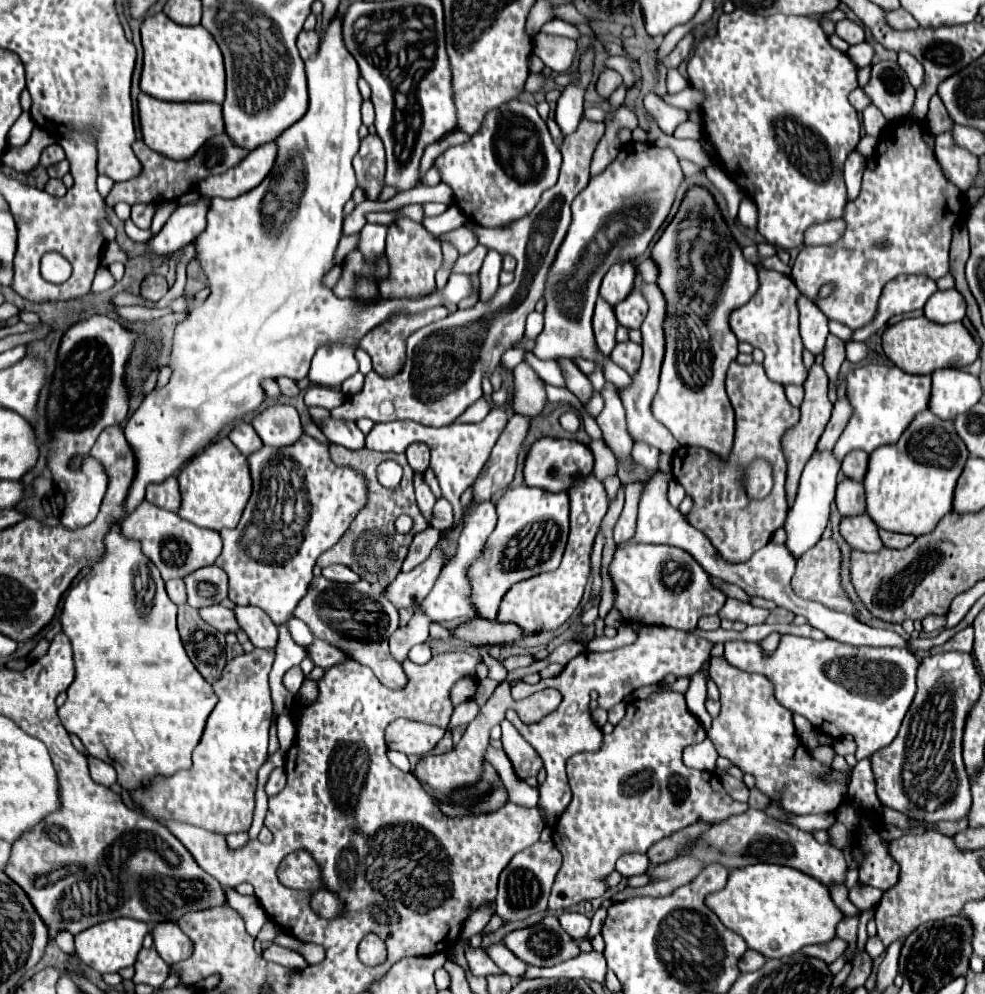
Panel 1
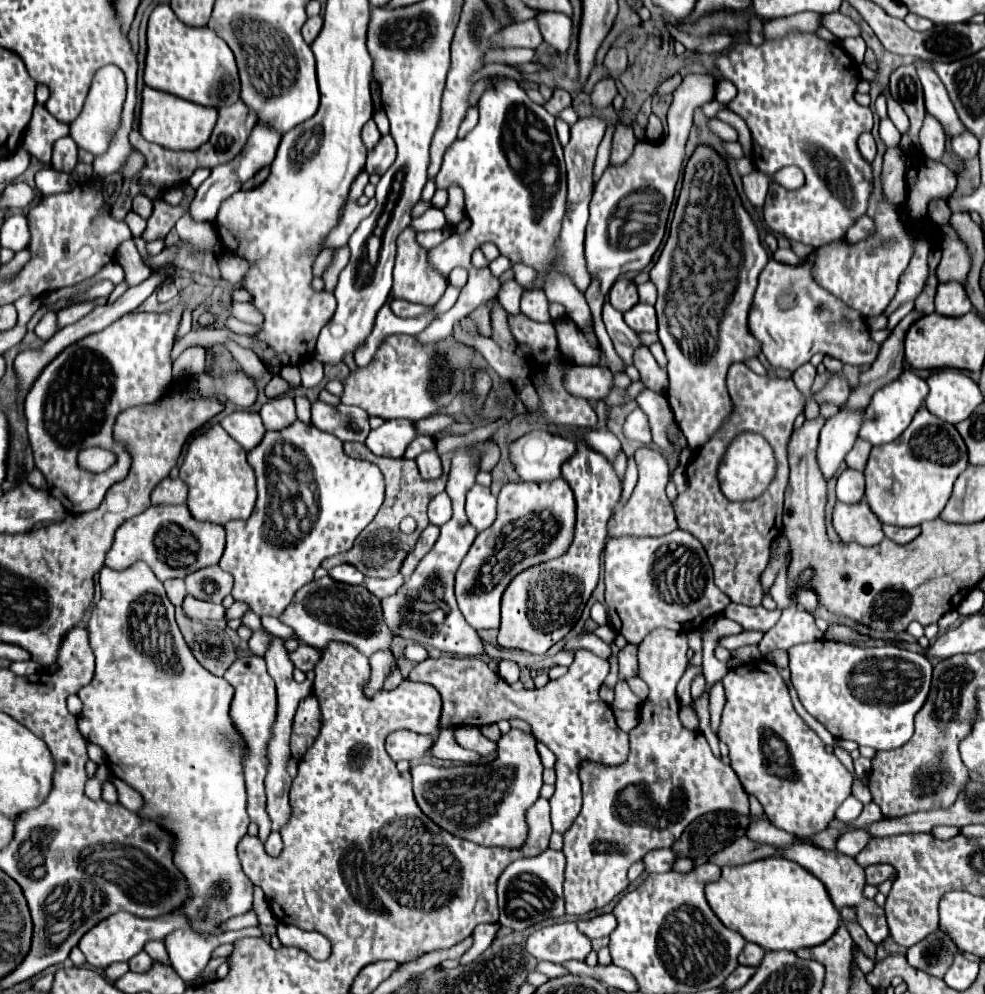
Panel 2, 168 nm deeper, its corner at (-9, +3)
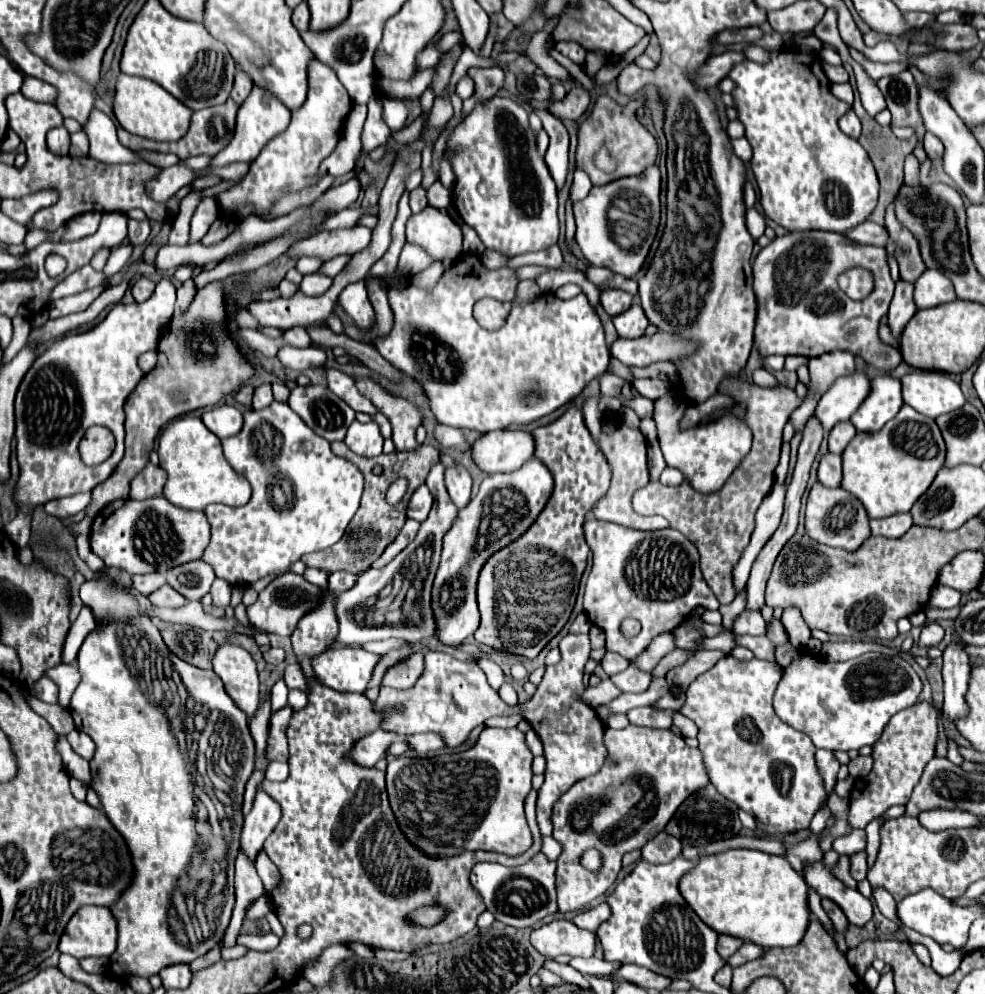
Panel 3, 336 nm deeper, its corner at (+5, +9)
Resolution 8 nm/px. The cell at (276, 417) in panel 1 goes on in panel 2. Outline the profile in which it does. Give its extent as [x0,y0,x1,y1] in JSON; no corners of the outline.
[260,396,298,432]

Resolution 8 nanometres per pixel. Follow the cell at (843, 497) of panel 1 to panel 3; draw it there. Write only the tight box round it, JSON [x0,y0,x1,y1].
[818,454,842,488]

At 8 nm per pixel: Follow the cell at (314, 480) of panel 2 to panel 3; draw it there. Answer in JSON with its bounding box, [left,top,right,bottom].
[202,400,364,588]

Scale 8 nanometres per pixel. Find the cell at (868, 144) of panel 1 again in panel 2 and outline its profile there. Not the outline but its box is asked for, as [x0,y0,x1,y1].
[880,118,902,146]

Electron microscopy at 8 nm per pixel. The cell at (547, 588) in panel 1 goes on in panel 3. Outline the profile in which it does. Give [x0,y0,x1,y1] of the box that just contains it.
[474,406,610,660]

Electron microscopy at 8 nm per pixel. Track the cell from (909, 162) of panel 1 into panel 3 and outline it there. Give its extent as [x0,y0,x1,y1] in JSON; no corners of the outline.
[838,268,874,300]

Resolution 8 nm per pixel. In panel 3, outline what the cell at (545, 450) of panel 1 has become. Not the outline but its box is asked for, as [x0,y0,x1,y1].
[472,430,534,474]

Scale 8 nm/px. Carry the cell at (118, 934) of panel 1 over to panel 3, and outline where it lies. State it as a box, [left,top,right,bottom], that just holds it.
[58,906,116,958]

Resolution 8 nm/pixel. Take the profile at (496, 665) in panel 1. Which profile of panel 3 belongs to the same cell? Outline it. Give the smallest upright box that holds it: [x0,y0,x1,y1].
[499,682,518,706]

